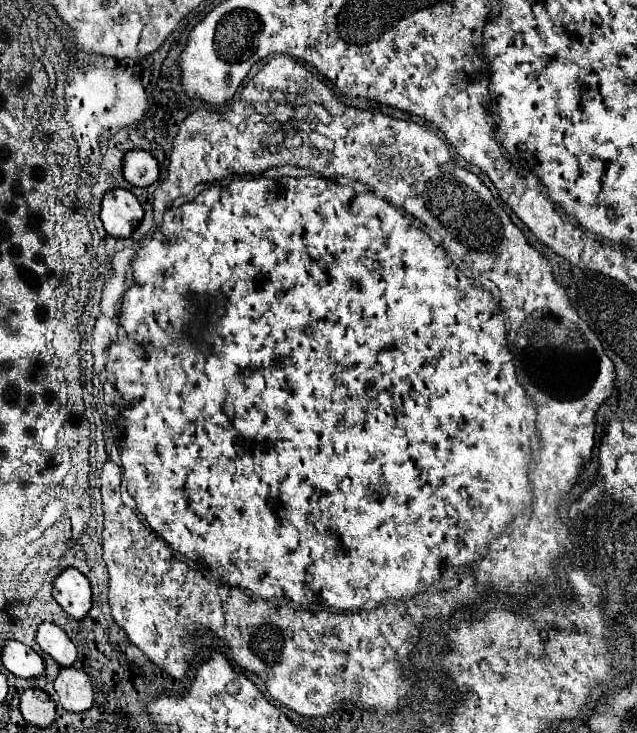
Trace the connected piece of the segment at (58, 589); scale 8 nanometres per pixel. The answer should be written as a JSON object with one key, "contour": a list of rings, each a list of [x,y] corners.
{"contour":[[[74,567],[64,569],[52,583],[52,597],[74,619],[82,619],[90,611],[90,583]]]}

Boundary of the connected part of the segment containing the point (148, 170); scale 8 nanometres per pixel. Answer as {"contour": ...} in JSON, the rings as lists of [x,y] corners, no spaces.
{"contour":[[[142,149],[128,151],[122,159],[122,175],[134,187],[148,187],[158,181],[158,161]]]}

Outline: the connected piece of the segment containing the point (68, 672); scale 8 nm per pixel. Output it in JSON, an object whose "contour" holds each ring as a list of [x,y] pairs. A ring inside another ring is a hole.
{"contour":[[[62,667],[60,675],[54,681],[54,689],[58,693],[58,703],[72,713],[82,713],[92,707],[94,691],[90,677],[84,671],[74,667]]]}

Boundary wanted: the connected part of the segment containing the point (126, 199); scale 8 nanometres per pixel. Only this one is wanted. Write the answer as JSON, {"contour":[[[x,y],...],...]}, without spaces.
{"contour":[[[112,189],[102,199],[100,219],[112,237],[130,237],[144,217],[140,201],[128,189]]]}

